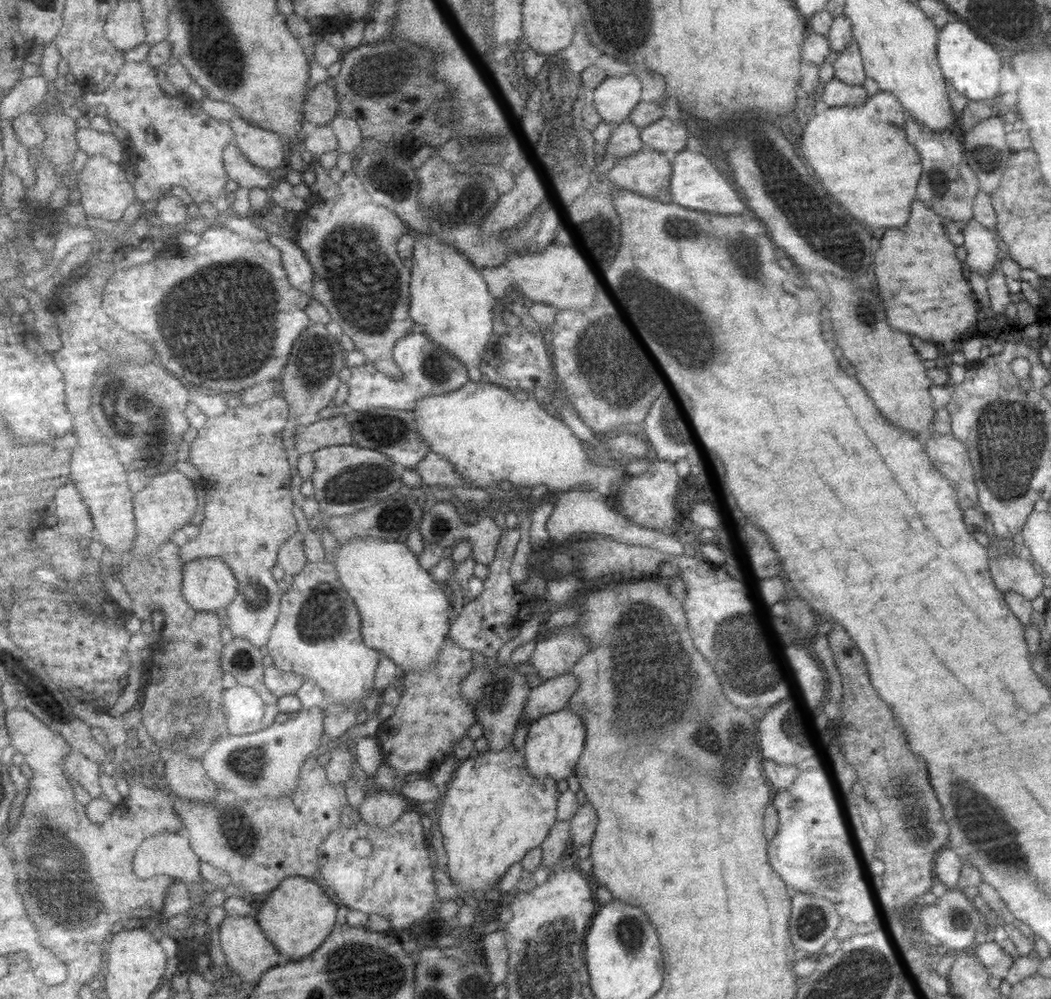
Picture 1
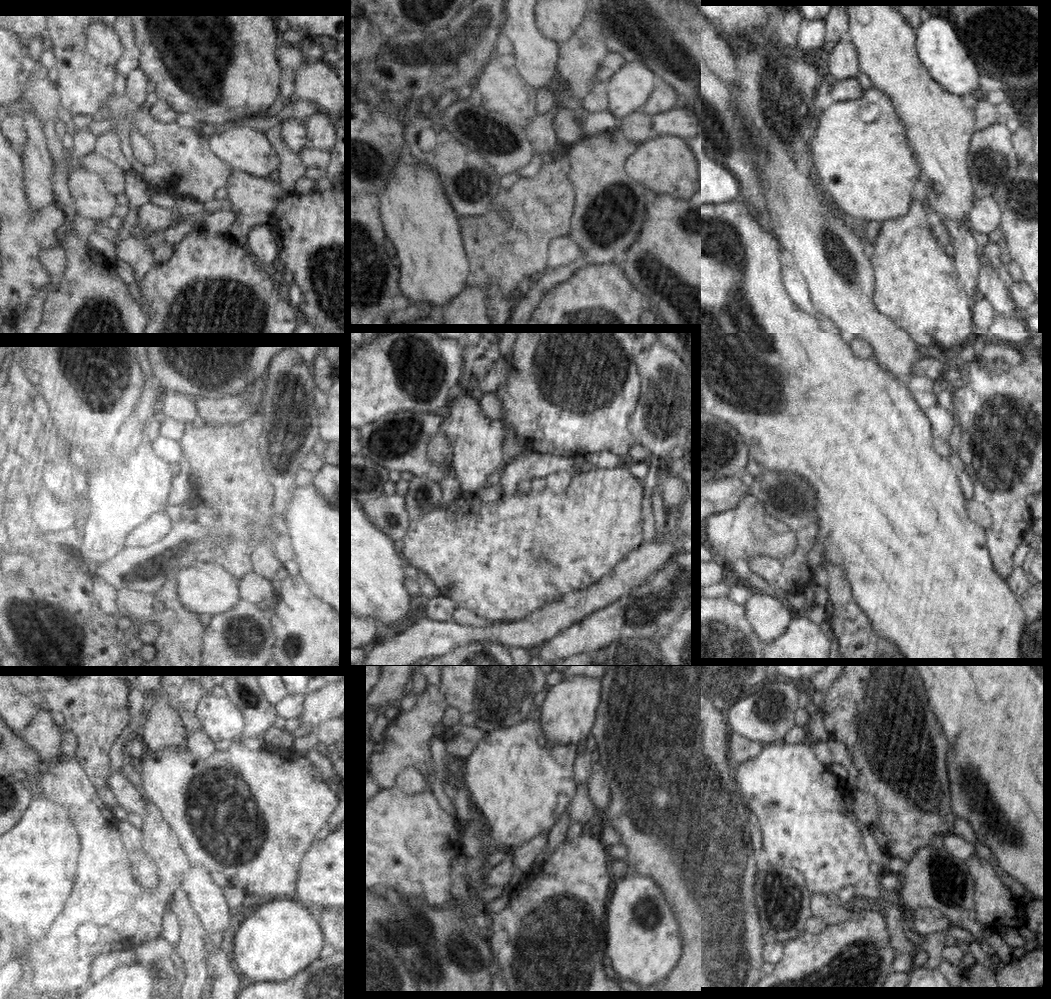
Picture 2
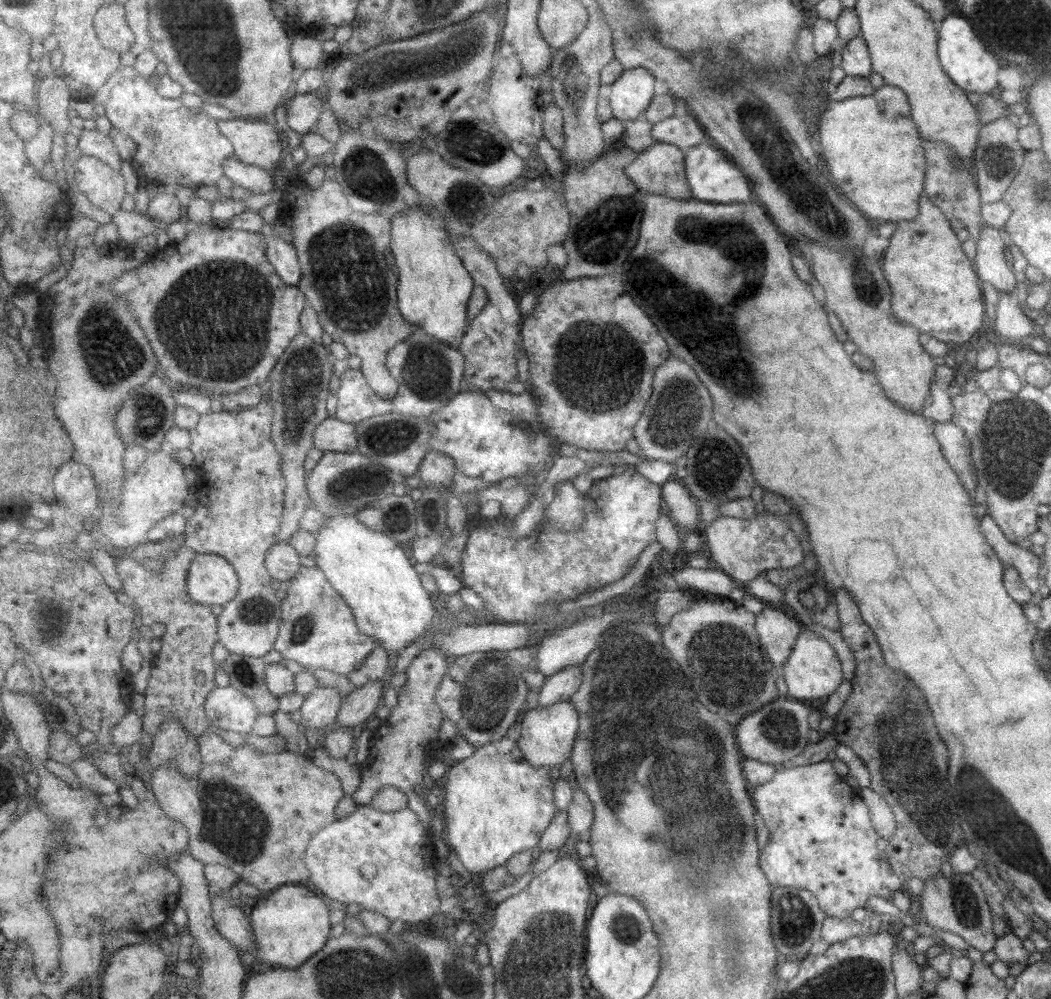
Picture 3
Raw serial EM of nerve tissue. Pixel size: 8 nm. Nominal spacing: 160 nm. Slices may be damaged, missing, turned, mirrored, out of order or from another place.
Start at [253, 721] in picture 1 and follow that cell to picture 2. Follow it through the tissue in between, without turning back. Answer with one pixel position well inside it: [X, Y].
[223, 720]

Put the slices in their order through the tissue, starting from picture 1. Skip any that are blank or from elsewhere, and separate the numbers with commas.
1, 3, 2

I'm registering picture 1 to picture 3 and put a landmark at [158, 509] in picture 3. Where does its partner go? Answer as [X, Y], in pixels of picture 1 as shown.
[161, 508]

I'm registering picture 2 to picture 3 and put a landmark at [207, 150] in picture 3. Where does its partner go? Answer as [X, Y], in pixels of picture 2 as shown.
[200, 165]

